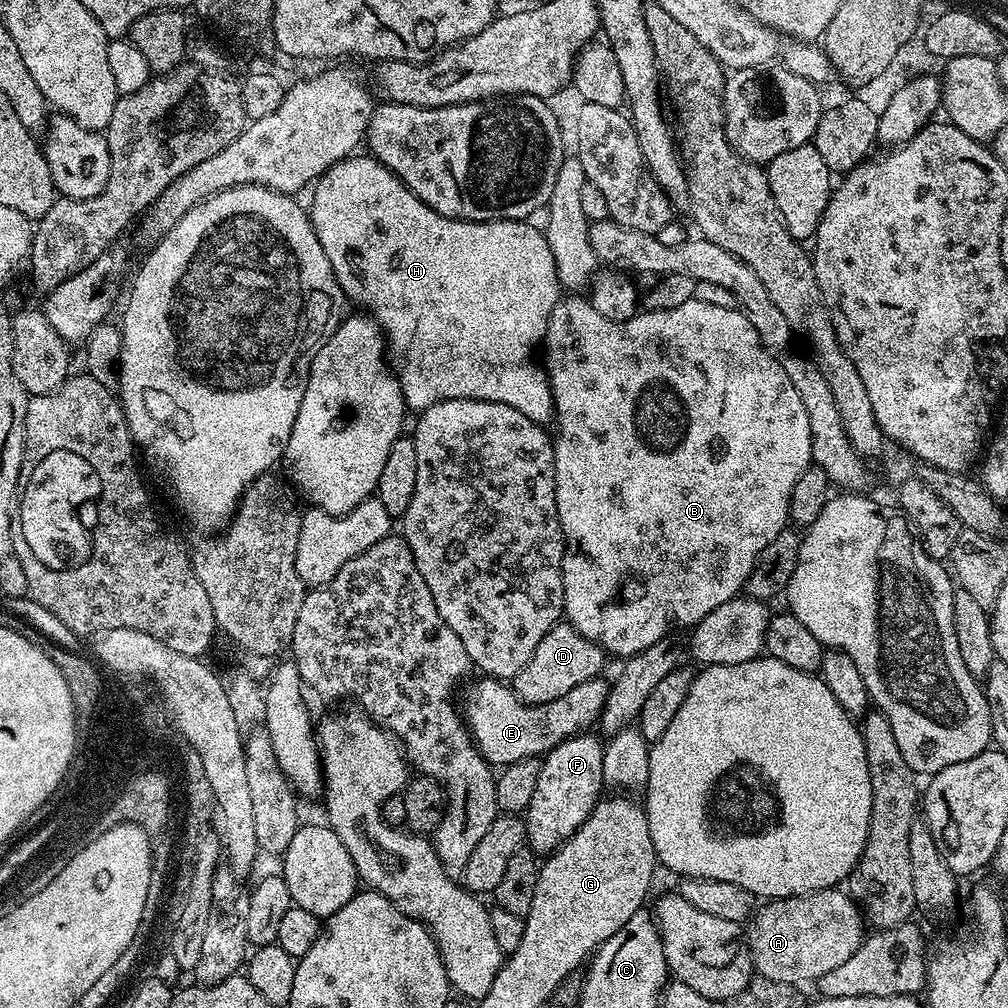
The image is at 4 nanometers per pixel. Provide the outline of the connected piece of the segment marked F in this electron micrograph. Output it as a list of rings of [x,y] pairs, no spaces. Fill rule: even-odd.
[[[577,734],[563,740],[544,753],[540,760],[534,798],[530,798],[530,806],[526,810],[526,844],[537,854],[551,854],[562,847],[572,837],[574,830],[578,830],[578,826],[590,818],[605,791],[602,774],[604,744],[599,735],[584,735]]]

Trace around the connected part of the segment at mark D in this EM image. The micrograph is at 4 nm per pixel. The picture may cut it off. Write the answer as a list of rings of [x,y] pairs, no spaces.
[[[561,622],[554,625],[546,638],[542,638],[542,642],[538,642],[534,658],[530,658],[526,666],[522,666],[522,670],[512,677],[510,684],[527,704],[554,702],[554,698],[562,698],[562,694],[574,690],[574,686],[582,686],[582,682],[597,679],[603,673],[600,671],[604,668],[604,659],[604,649],[578,634],[572,624]]]

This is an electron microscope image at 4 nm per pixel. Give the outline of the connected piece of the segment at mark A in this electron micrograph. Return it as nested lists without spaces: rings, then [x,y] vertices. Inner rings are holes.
[[[837,887],[787,896],[786,899],[763,904],[751,917],[746,939],[753,969],[757,975],[771,981],[797,986],[819,981],[823,974],[842,966],[858,950],[866,935],[861,907],[847,891]]]

